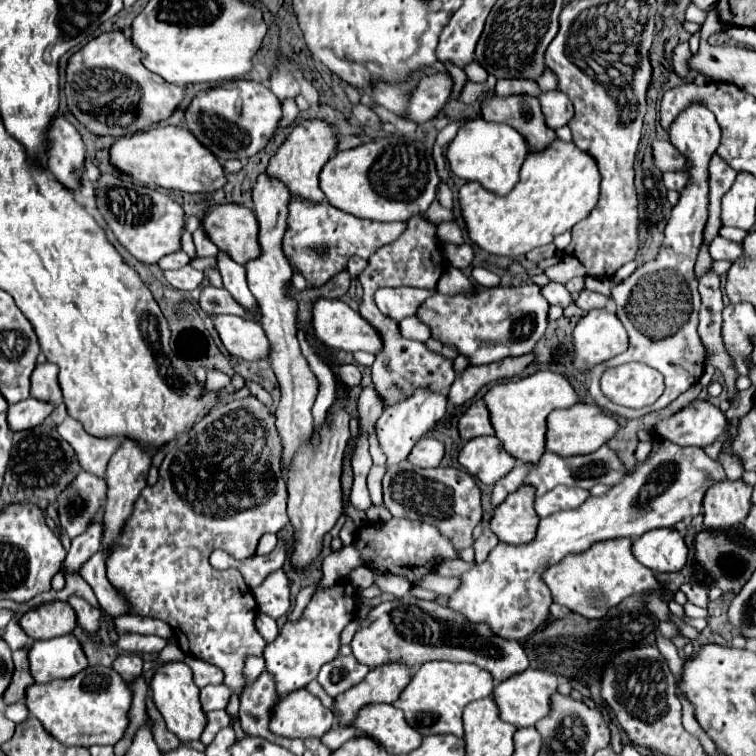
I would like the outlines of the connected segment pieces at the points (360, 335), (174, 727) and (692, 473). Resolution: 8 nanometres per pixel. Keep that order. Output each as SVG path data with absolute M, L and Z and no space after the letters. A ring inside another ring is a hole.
M315 299L311 319L315 337L327 347L345 351L363 349L369 353L377 353L381 349L377 331L373 331L357 311L339 299Z
M169 661L161 665L155 675L149 681L151 687L151 699L155 701L159 713L165 717L165 723L169 725L169 731L173 731L183 745L187 745L193 739L201 737L201 731L205 729L205 713L199 705L199 689L193 683L193 673L185 661Z
M669 441L653 445L649 459L629 473L607 495L589 497L581 507L557 511L539 521L537 537L525 545L499 543L483 563L475 563L459 579L461 585L449 595L447 607L461 613L469 623L487 623L493 635L527 641L549 617L551 591L541 579L543 571L557 565L565 555L579 555L597 541L629 537L637 539L657 527L673 527L677 521L699 515L705 491L715 479L723 479L721 463L709 459L701 447L679 447Z

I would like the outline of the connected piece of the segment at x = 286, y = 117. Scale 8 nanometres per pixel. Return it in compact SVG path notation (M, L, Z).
M285 99L281 105L283 105L283 117L281 117L279 127L293 125L293 123L295 123L295 119L297 119L297 115L299 115L299 107L297 107L295 99Z

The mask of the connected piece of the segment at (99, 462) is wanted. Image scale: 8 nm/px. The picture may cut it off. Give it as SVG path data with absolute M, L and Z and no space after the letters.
M67 417L57 429L59 429L59 435L65 441L69 441L71 447L77 451L81 467L87 473L105 477L109 457L121 445L121 437L115 437L115 435L113 437L93 437L73 417Z

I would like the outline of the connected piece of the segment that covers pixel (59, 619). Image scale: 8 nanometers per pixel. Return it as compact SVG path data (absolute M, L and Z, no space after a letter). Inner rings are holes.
M51 601L27 611L21 617L21 627L31 639L53 639L65 633L73 633L77 627L77 615L65 601Z

